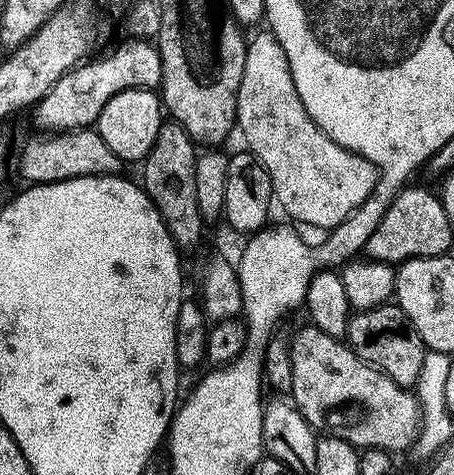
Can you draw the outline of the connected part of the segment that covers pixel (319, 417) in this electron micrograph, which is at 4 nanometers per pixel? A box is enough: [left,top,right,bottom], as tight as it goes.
[290,325,421,452]

